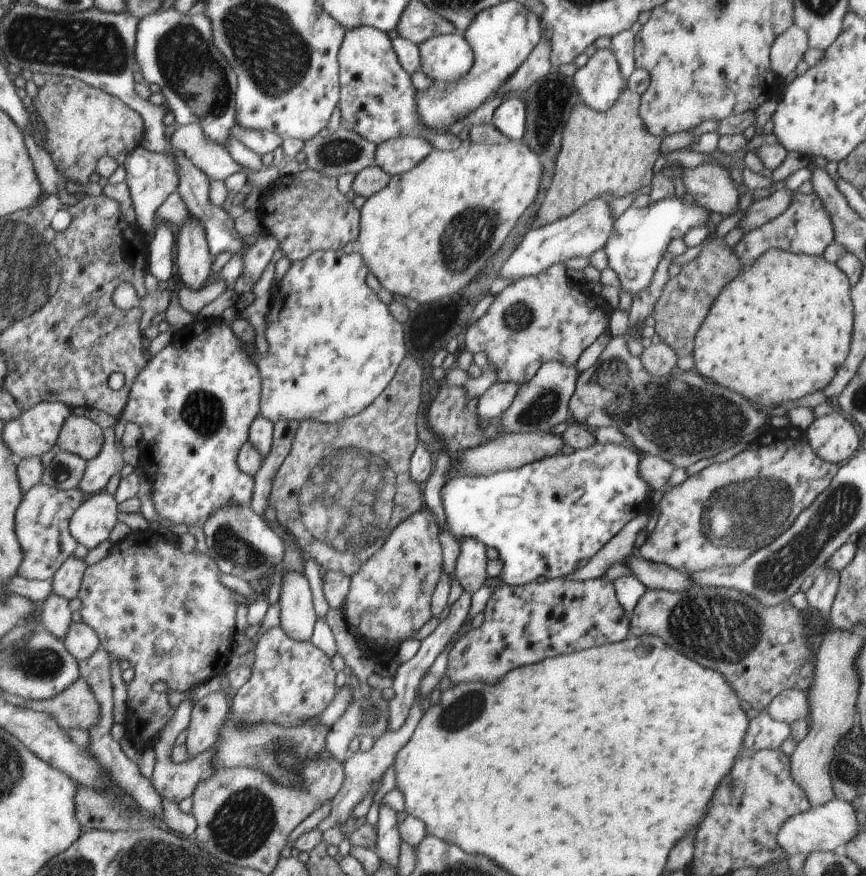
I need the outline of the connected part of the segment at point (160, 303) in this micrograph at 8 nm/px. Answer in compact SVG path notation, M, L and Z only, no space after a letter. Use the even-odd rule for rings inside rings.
M146 270L144 275L144 287L146 287L146 294L142 297L140 307L142 309L142 316L138 325L141 334L142 354L143 358L148 362L151 359L149 354L149 345L152 340L145 336L145 330L150 327L150 322L159 313L165 313L169 305L171 295L168 292L160 292L158 287L159 280L153 274Z

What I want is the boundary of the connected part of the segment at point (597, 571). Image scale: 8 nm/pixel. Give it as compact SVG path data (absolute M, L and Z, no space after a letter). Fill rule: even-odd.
M640 513L635 516L616 536L598 549L586 566L576 569L569 577L565 576L565 579L587 581L605 577L608 567L617 562L622 563L628 555L632 555L636 536L647 525L650 515Z

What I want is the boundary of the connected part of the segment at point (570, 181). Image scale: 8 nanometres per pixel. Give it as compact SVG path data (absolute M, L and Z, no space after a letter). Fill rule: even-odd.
M626 87L620 91L616 102L606 112L596 112L588 108L579 100L570 114L570 122L564 128L564 136L556 160L556 172L551 186L544 196L544 201L532 223L534 229L549 225L557 220L569 217L581 206L588 204L596 197L609 200L606 194L613 194L615 198L628 200L640 192L649 189L654 171L660 163L662 137L653 135L639 115L641 96Z

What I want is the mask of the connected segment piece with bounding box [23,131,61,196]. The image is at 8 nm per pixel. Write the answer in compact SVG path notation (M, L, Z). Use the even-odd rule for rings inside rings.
M24 131L25 145L34 165L35 175L46 196L58 195L57 188L60 182L60 174L54 166L52 157L34 141L30 131Z

